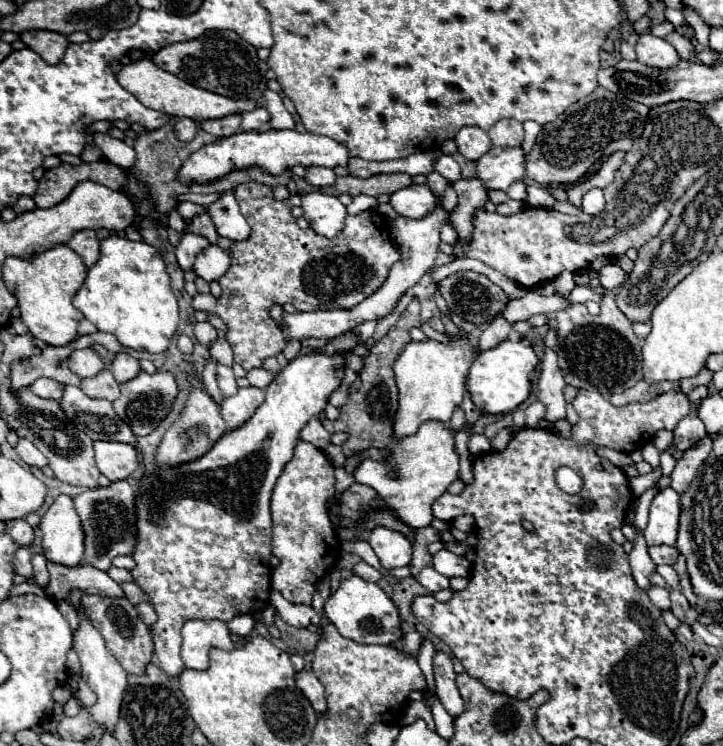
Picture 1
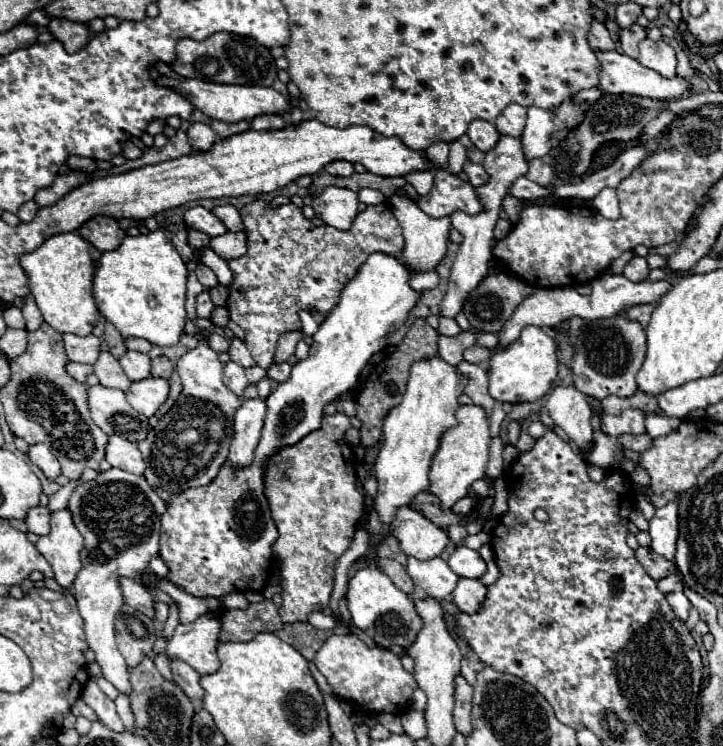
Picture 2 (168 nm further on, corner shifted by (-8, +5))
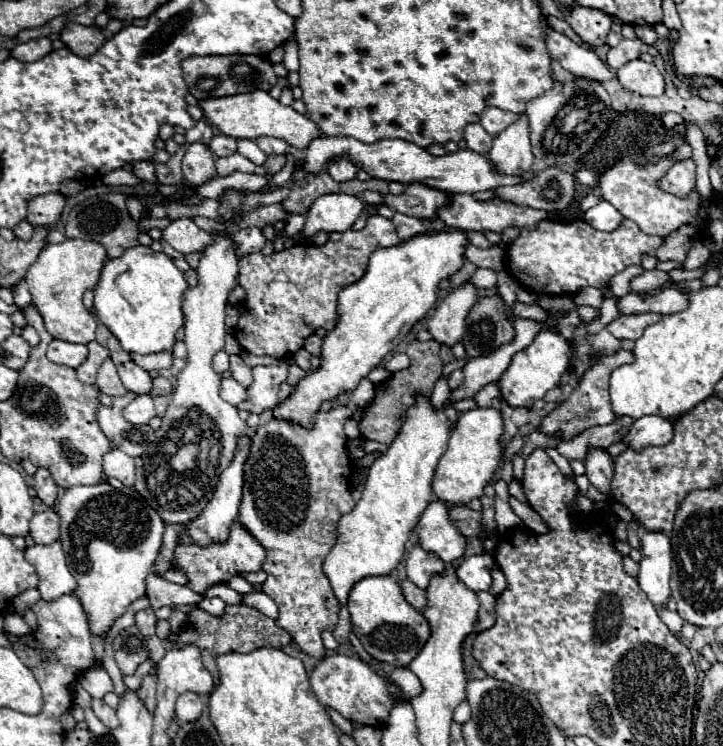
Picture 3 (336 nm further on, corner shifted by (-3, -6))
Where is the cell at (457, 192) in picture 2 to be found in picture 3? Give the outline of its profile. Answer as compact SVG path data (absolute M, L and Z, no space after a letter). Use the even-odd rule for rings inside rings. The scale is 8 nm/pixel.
M454 194L450 196L450 206L448 208L440 208L440 220L446 226L452 228L460 228L460 230L476 230L476 232L504 232L508 226L514 228L536 228L542 220L548 218L546 210L534 210L528 206L518 206L512 202L504 202L504 200L488 200L488 202L480 202L476 200L472 194Z

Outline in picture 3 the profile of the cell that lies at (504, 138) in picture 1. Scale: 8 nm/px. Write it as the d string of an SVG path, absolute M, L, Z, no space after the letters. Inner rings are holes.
M486 108L486 112L482 112L480 124L484 126L484 130L488 134L496 136L498 132L506 130L514 120L518 120L518 114L514 114L514 112L500 110L500 108Z

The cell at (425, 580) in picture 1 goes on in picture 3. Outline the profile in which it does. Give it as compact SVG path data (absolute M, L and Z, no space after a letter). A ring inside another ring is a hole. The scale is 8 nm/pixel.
M416 544L414 550L406 558L408 580L412 580L420 588L426 588L432 574L440 574L440 572L444 572L444 568L446 568L446 564L442 560L438 560L438 556L434 556L434 552L426 552L420 544Z

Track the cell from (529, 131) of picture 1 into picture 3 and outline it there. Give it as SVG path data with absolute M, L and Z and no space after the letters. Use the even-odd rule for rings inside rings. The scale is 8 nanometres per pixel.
M546 26L546 48L548 48L548 54L574 76L582 76L598 82L606 82L614 78L610 68L592 50L578 46L568 36L558 34L548 26Z

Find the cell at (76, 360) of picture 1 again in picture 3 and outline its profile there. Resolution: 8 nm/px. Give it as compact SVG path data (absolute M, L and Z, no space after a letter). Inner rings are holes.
M54 338L48 346L46 356L54 364L64 364L64 366L70 366L70 368L78 368L86 360L88 348L84 344L70 344L70 342Z

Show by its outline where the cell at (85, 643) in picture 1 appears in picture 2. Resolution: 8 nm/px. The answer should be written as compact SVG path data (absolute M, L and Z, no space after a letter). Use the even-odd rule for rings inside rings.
M109 469L99 473L93 481L79 485L69 499L69 509L85 539L85 547L81 551L83 567L71 585L71 593L77 599L79 613L85 621L85 639L89 649L95 651L101 675L113 683L119 693L129 695L129 665L115 643L115 615L123 605L117 579L121 575L139 579L139 575L147 571L149 559L159 553L159 519L165 511L165 501L159 499L145 477L137 477L121 469Z

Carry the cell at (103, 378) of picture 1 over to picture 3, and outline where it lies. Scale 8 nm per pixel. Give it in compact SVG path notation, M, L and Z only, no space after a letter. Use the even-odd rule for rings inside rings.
M110 358L104 360L104 364L100 366L96 384L98 384L100 390L102 390L104 394L108 394L108 396L124 396L124 394L126 394L126 388L122 386L120 376L118 376L118 372L116 372L116 366L114 366L114 362L112 362Z

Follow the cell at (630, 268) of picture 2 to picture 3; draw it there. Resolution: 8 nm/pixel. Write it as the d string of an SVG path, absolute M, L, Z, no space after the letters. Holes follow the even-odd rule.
M650 270L650 272L644 272L644 274L636 276L636 278L630 282L630 286L632 286L632 292L652 292L652 290L664 288L666 282L670 282L668 272Z

